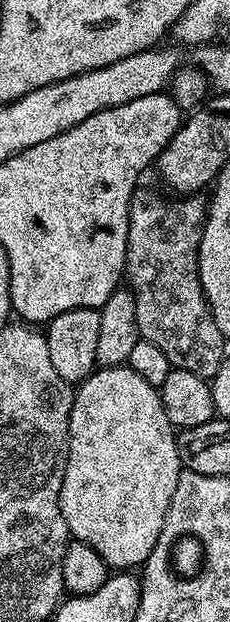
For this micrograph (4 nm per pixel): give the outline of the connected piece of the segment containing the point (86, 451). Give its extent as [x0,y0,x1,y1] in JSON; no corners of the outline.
[59,364,183,571]

